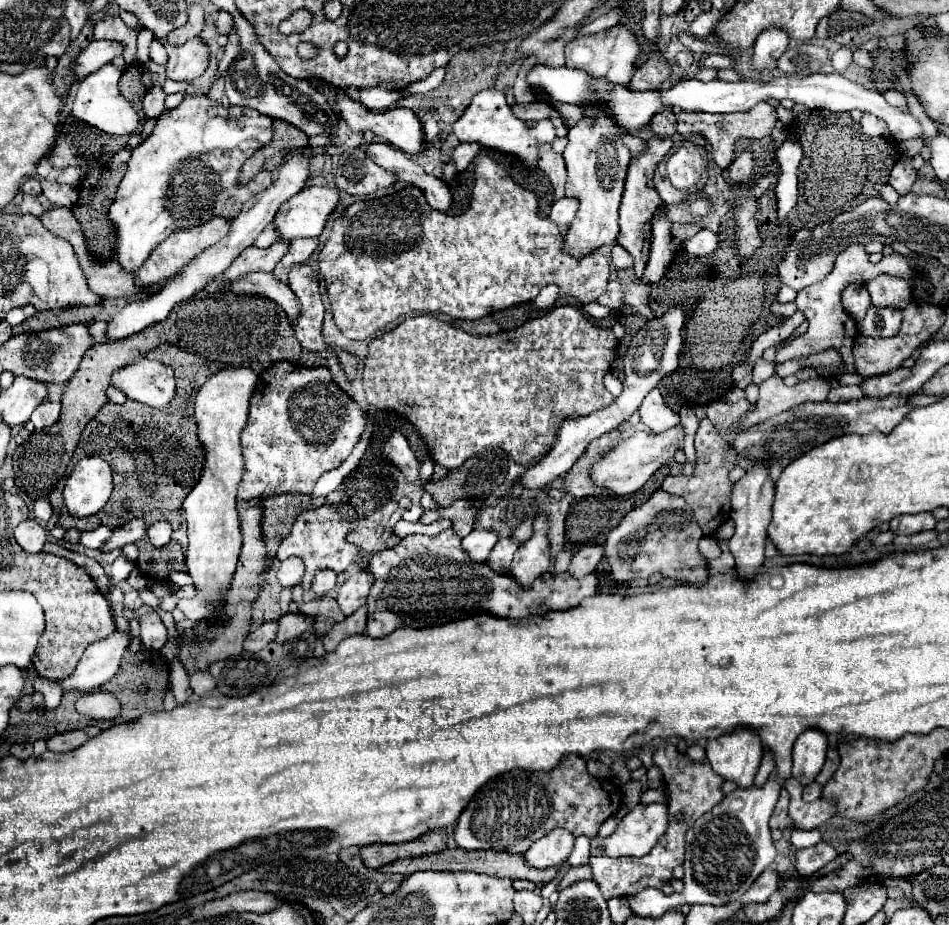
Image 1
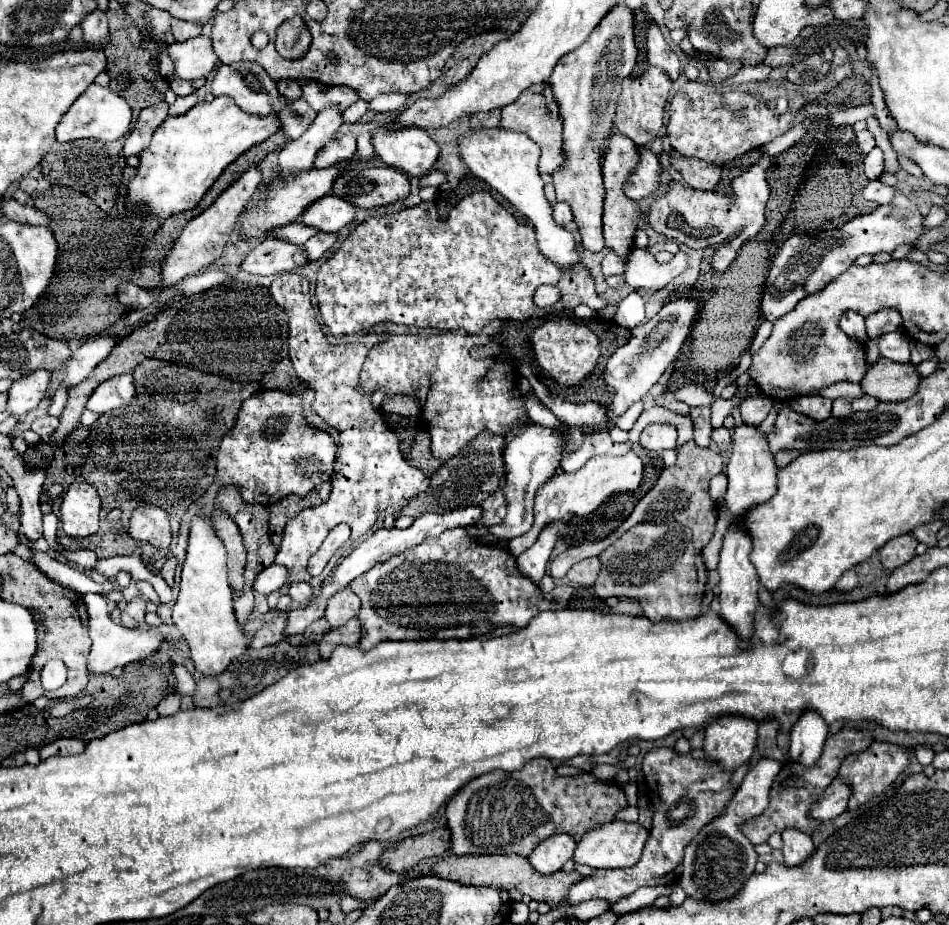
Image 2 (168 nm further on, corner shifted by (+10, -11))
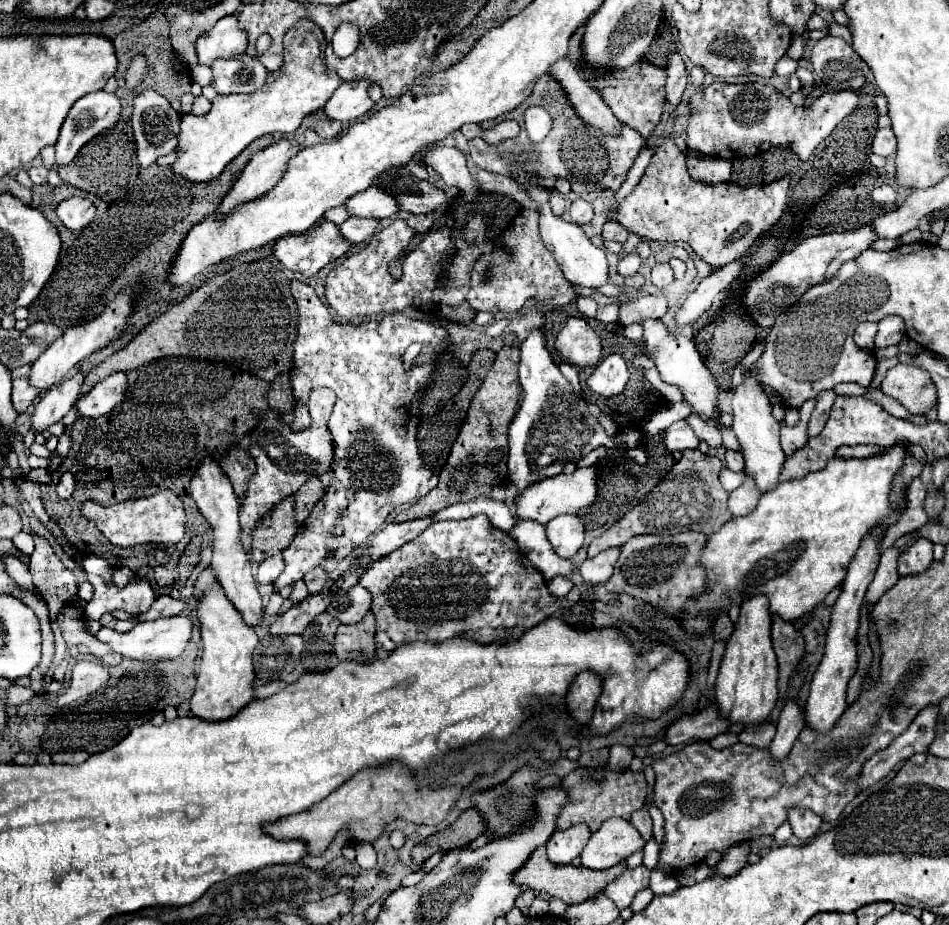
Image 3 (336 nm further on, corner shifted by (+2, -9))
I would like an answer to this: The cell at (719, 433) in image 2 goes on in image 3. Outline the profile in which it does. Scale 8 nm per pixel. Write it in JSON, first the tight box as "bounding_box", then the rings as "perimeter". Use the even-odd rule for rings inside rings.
{"bounding_box":[726,452,744,472],"perimeter":[[[726,452],[726,464],[732,472],[744,472],[744,456],[740,452]]]}

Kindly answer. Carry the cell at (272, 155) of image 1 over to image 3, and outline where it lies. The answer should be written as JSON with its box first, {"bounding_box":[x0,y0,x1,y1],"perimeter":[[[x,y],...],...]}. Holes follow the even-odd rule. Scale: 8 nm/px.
{"bounding_box":[28,136,274,330],"perimeter":[[[262,136],[260,140],[254,140],[244,152],[240,152],[240,156],[236,156],[236,160],[228,164],[228,168],[224,168],[216,180],[208,184],[192,184],[190,180],[184,180],[184,176],[176,176],[170,170],[156,170],[148,172],[148,176],[144,174],[142,190],[132,190],[124,200],[114,204],[88,196],[96,206],[96,216],[92,224],[80,232],[66,230],[56,216],[56,206],[66,198],[64,192],[68,190],[72,194],[84,196],[80,188],[72,188],[70,184],[62,184],[58,188],[50,184],[32,186],[32,208],[40,210],[58,228],[62,238],[62,252],[54,274],[42,288],[42,294],[28,306],[28,322],[32,324],[42,320],[56,324],[60,330],[78,326],[98,316],[130,280],[146,280],[148,284],[146,296],[140,300],[140,306],[136,306],[138,310],[150,302],[170,298],[170,286],[164,282],[168,278],[170,262],[178,252],[184,236],[206,214],[218,210],[222,198],[234,186],[248,160],[272,142],[274,136]]]}

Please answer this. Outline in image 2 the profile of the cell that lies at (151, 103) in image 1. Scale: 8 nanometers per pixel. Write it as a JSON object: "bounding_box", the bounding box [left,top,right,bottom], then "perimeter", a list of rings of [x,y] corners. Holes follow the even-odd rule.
{"bounding_box":[124,102,168,156],"perimeter":[[[166,102],[144,108],[140,112],[140,116],[134,120],[132,130],[124,142],[124,154],[126,156],[138,156],[144,148],[148,148],[152,132],[158,128],[158,124],[166,116],[168,116],[168,104]]]}

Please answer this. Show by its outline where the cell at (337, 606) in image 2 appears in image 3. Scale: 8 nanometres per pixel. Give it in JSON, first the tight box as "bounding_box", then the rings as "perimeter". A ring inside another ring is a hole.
{"bounding_box":[328,584,372,624],"perimeter":[[[360,584],[348,588],[344,594],[336,594],[328,606],[328,612],[342,624],[356,624],[362,620],[372,606],[372,596]]]}

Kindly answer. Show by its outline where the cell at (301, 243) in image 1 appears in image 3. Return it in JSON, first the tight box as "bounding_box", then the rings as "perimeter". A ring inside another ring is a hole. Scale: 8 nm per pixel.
{"bounding_box":[340,218,380,244],"perimeter":[[[348,218],[340,226],[340,232],[352,244],[360,244],[376,232],[378,224],[380,224],[380,220],[372,220],[372,218]]]}

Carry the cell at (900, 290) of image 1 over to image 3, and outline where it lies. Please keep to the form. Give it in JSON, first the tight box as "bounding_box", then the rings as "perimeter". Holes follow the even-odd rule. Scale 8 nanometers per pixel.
{"bounding_box":[874,316,904,350],"perimeter":[[[886,316],[884,320],[878,322],[874,348],[880,350],[890,344],[898,344],[902,338],[904,338],[904,320],[900,320],[900,316]]]}

